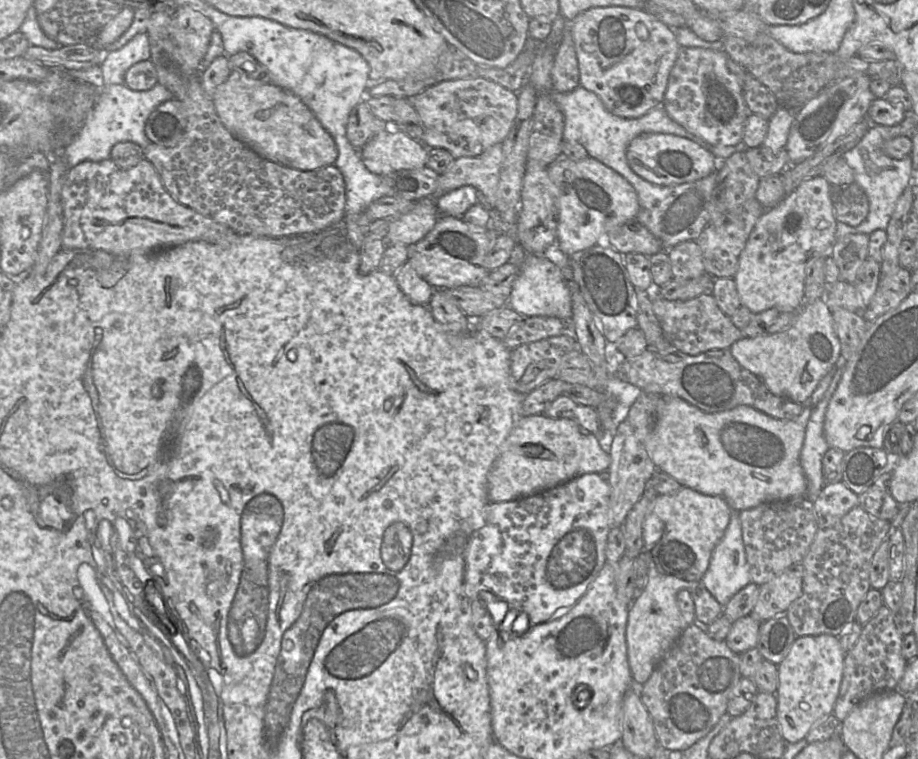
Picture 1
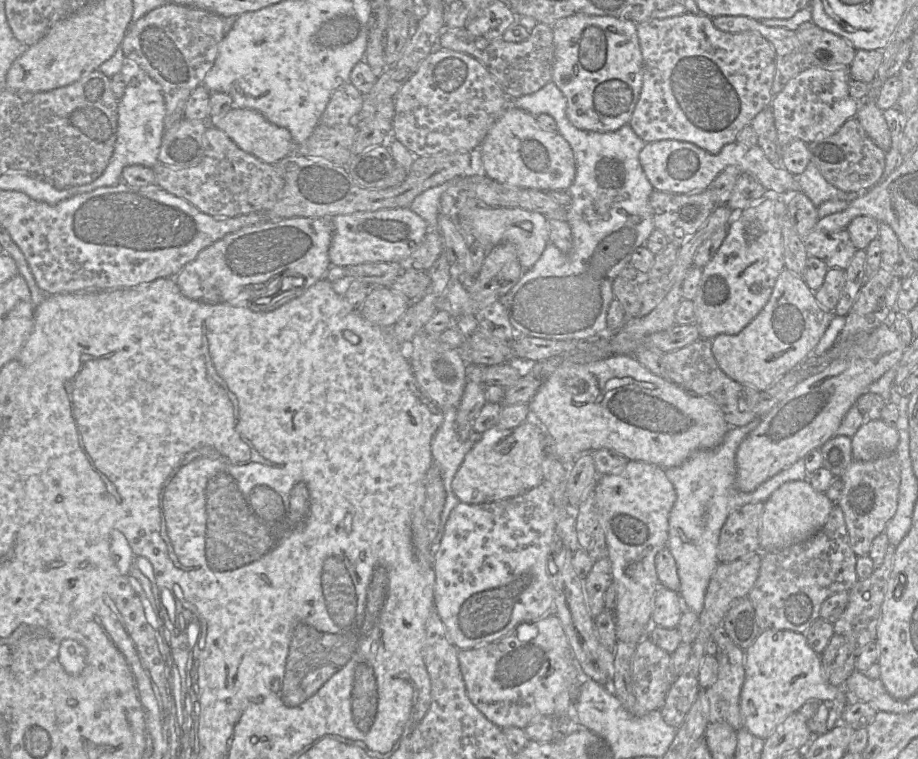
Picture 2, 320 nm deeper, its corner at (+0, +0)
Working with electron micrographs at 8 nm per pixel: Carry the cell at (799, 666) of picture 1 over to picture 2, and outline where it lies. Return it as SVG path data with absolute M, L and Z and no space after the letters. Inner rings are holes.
M788 629L764 630L756 641L745 650L745 681L740 694L740 710L746 730L763 740L791 713L796 712L809 699L820 701L846 701L845 689L833 686L826 679L821 654L808 644L805 635Z

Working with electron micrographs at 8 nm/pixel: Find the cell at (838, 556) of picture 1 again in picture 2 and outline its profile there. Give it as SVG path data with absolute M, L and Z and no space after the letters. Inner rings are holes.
M836 504L822 529L809 539L778 551L763 552L758 578L748 594L762 630L788 629L805 632L820 617L820 608L825 599L835 593L848 592L858 582L856 562L857 556L849 543L843 511Z

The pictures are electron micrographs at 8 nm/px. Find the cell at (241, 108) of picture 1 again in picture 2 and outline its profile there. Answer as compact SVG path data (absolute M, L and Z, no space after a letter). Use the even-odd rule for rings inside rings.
M232 108L225 115L210 122L213 127L222 130L240 149L265 163L275 165L296 151L296 144L290 132L272 124L257 111Z

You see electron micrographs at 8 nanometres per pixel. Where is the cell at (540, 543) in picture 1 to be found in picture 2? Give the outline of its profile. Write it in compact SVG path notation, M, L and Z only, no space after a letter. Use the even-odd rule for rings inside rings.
M542 485L536 486L525 493L500 501L484 504L458 503L453 509L447 522L443 536L435 545L435 587L434 603L441 621L443 622L450 641L458 649L469 649L486 642L495 641L505 635L515 634L521 623L535 621L550 611L554 611L554 589L547 574L547 562L550 556L556 529L554 503L548 489Z

